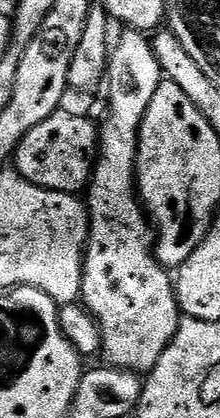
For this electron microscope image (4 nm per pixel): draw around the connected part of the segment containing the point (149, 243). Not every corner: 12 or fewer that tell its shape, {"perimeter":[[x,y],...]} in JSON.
{"perimeter":[[123,31],[88,185],[81,303],[109,367],[148,374],[180,319],[138,195],[162,85]]}

